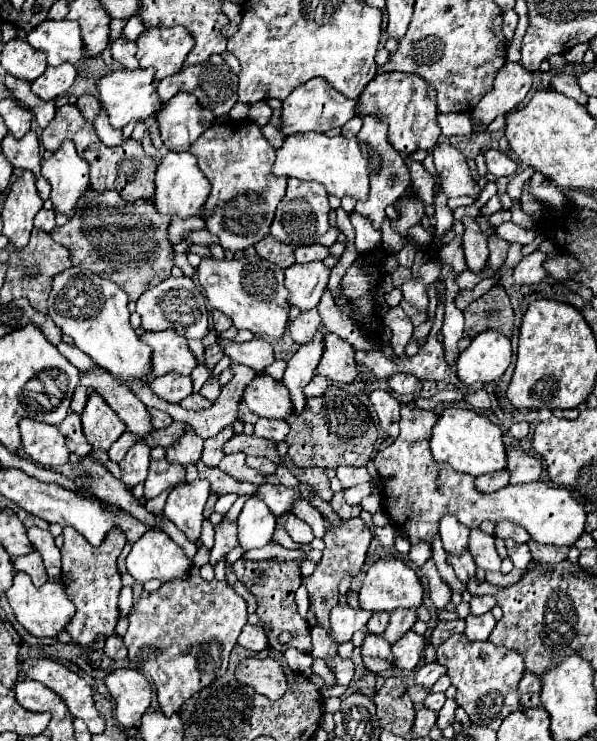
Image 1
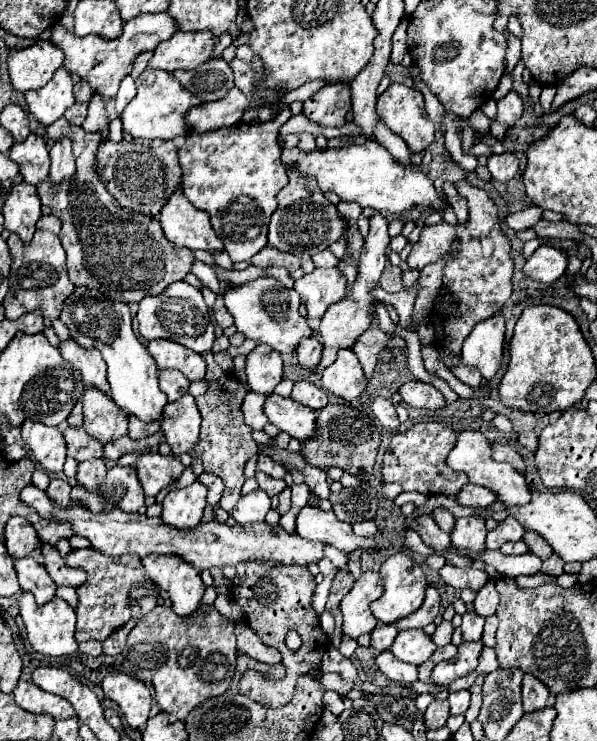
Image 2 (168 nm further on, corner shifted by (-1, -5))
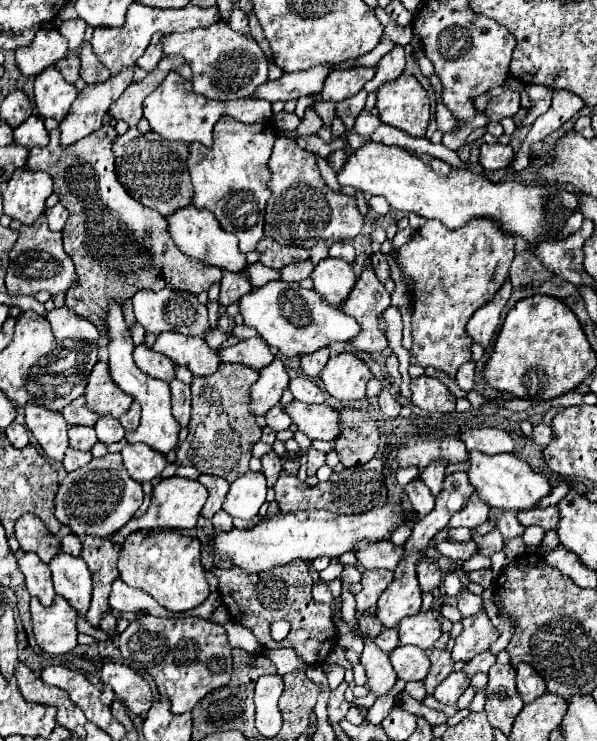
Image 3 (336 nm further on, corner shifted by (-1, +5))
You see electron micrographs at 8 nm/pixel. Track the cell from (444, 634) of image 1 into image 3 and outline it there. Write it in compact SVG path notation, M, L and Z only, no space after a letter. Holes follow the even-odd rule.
M432 650L430 652L430 662L432 662L432 666L430 666L430 672L424 680L428 696L432 696L436 686L454 670L454 662L452 662L448 650Z

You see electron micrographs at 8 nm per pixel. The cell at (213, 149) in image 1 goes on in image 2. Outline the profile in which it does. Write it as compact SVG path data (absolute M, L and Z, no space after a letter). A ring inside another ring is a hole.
M286 108L272 122L240 122L214 132L172 140L178 146L182 166L182 192L196 208L204 208L210 214L212 228L224 242L232 262L250 260L266 246L268 220L278 206L276 194L288 184L278 146L278 130L288 118L290 110Z

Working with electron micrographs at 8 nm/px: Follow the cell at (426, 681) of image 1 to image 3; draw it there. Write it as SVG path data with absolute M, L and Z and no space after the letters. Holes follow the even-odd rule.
M484 610L476 616L462 618L462 626L462 634L456 638L456 644L452 648L454 662L472 660L482 650L488 650L500 636Z

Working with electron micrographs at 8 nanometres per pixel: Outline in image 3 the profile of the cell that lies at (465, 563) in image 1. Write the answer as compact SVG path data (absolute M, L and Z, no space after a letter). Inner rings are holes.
M420 478L414 480L414 482L408 482L404 490L406 490L406 494L412 502L412 510L414 510L416 518L426 516L434 508L434 496L428 490L428 486L424 486L424 482Z

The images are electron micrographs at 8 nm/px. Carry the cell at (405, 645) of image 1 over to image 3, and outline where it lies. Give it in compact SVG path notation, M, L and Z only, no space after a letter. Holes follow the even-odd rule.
M426 610L418 612L416 616L404 618L398 626L400 630L400 644L412 644L422 650L432 648L432 644L440 638L440 622L438 622L438 612Z

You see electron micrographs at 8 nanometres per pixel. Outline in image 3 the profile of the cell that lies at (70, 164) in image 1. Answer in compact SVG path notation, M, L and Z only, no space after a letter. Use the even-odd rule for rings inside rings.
M136 64L124 68L120 74L110 76L106 82L96 86L84 86L78 92L78 98L72 102L68 116L60 122L62 130L62 146L70 146L84 136L92 134L102 126L102 118L108 112L110 104L120 98L120 94L130 86L134 80Z

